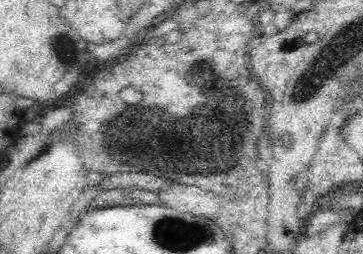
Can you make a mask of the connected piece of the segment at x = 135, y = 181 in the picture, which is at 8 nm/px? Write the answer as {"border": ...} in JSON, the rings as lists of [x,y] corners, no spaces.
{"border":[[[121,171],[103,175],[97,188],[100,191],[106,191],[118,187],[128,187],[157,192],[159,189],[166,187],[168,183],[170,183],[170,181],[166,181],[166,179],[162,179],[162,177],[156,177],[156,175]]]}

